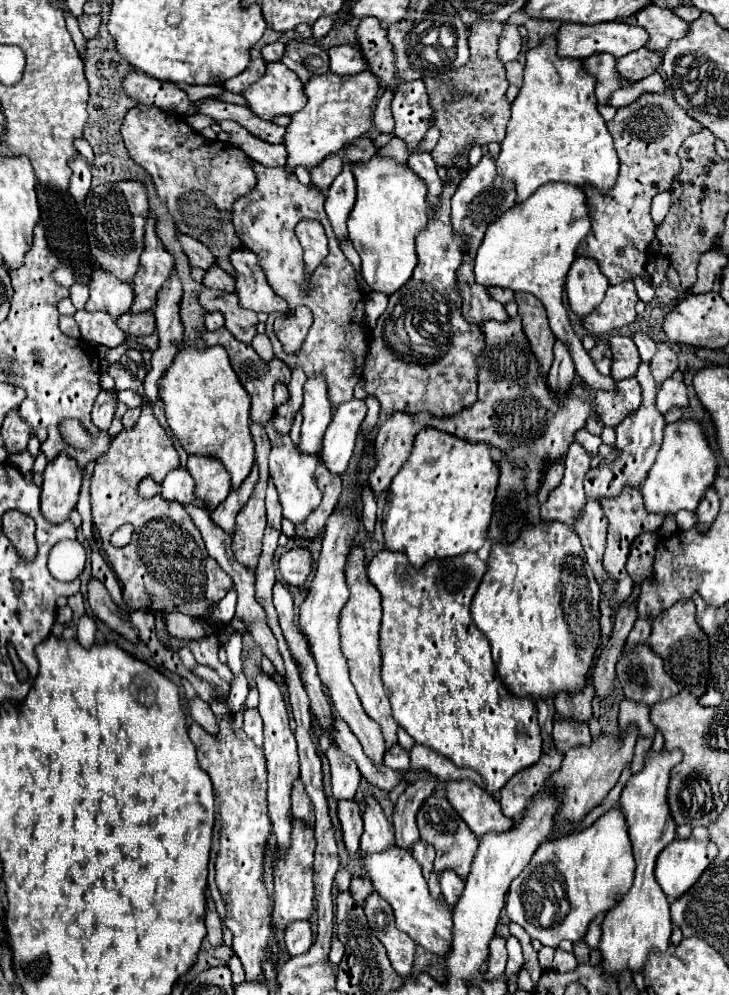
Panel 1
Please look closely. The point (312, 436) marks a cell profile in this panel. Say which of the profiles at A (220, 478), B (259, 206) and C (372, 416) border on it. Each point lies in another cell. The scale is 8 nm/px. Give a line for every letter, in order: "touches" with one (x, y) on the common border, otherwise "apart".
A: apart
B: touches (325, 386)
C: apart

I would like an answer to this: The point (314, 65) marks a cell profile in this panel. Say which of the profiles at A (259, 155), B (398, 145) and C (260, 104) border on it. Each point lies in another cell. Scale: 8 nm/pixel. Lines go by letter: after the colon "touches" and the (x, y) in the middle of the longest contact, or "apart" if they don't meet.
A: apart
B: apart
C: touches (292, 71)

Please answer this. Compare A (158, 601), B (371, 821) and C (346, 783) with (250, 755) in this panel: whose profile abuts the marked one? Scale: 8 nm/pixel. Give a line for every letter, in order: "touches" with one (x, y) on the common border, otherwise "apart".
A: apart
B: apart
C: apart

